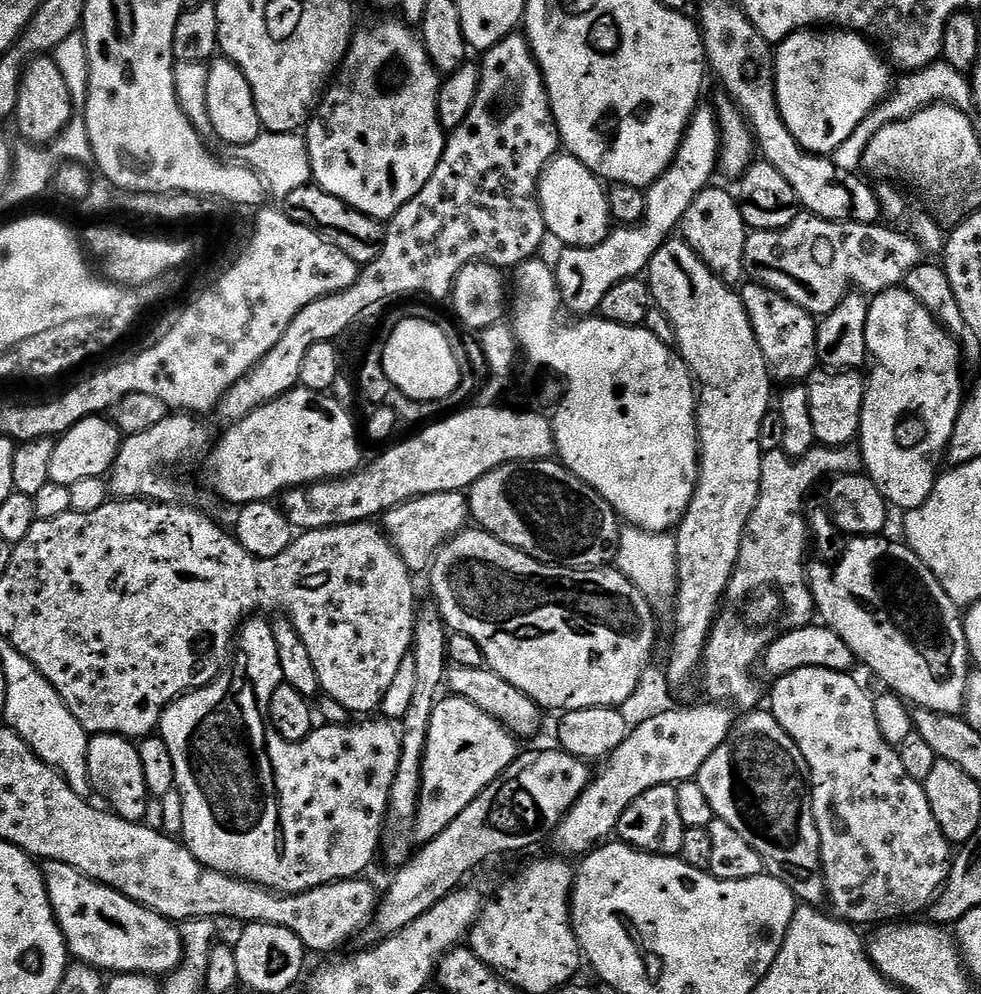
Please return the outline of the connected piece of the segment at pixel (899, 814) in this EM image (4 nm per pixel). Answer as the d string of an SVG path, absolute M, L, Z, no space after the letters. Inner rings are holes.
M803 668L794 670L790 674L783 676L781 680L775 681L770 688L770 700L772 705L770 711L772 716L794 738L798 750L802 750L802 758L806 758L810 773L810 787L812 789L812 813L814 822L818 826L820 835L820 857L824 867L824 885L828 887L827 899L832 900L831 911L839 919L853 925L872 924L879 926L885 922L900 922L905 918L912 918L915 912L931 909L933 900L940 894L948 880L948 870L952 867L954 859L953 849L950 847L948 839L942 834L938 822L934 818L934 810L930 810L930 802L924 793L923 783L910 777L904 766L899 751L893 745L882 738L882 730L878 730L878 721L874 718L874 699L868 692L855 680L855 675L847 672L835 672L834 670L822 670L821 668Z

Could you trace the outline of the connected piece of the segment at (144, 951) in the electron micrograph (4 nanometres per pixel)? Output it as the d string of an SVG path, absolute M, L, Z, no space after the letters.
M45 860L42 871L58 926L69 953L79 963L91 964L108 974L142 972L153 978L172 973L179 966L184 948L179 927L173 921L159 916L153 908L126 898L118 890L91 880L82 870L74 870L66 862Z

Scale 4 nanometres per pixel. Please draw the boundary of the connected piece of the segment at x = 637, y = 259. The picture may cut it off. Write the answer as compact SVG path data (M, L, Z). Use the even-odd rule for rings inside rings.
M697 107L693 112L672 165L647 188L643 221L635 226L613 227L598 246L565 247L564 253L554 260L560 296L569 313L580 318L599 313L602 298L606 298L608 291L614 290L618 282L647 273L654 254L679 229L680 219L686 210L690 210L690 202L713 183L712 175L717 175L720 163L720 125L717 113L704 107Z

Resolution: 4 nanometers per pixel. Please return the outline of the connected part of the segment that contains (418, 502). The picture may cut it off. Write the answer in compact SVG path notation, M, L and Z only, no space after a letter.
M439 492L419 496L396 508L389 508L382 517L382 527L387 532L388 539L413 574L427 573L436 551L447 540L465 531L469 524L468 497L464 492Z

